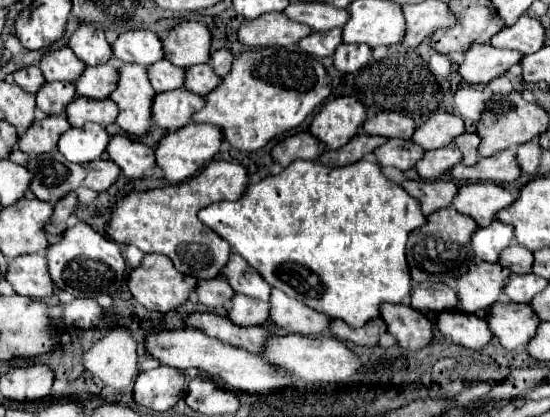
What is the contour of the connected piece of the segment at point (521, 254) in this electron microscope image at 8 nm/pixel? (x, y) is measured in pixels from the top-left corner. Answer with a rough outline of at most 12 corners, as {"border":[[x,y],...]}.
{"border":[[508,245],[498,263],[512,273],[530,273],[532,251]]}

